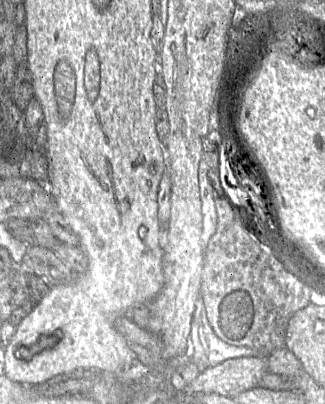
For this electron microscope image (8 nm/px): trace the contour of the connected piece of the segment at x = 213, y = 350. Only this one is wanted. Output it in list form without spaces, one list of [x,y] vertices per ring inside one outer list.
[[[201,295],[195,304],[187,349],[182,356],[187,356],[200,372],[233,358],[258,357],[267,359],[267,356],[262,356],[257,350],[233,346],[221,340],[208,322]]]

